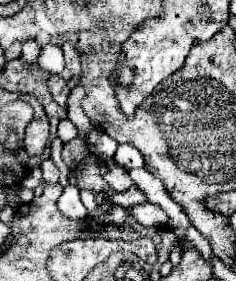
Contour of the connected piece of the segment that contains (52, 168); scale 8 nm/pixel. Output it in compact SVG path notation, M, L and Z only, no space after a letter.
M48 159L48 161L44 161L42 165L40 165L40 169L42 169L42 179L44 179L44 183L58 183L58 177L60 177L60 171L58 171L58 167Z

